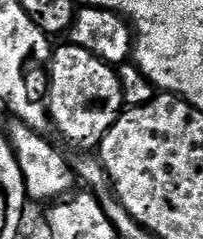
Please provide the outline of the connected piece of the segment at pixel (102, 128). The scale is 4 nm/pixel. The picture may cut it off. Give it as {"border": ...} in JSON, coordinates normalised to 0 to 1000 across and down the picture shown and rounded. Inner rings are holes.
{"border":[[[350,184],[281,188],[227,293],[227,423],[251,523],[394,636],[453,636],[616,456],[591,314],[463,218]],[[236,293],[236,310],[232,310]],[[236,326],[236,360],[232,360]]]}

